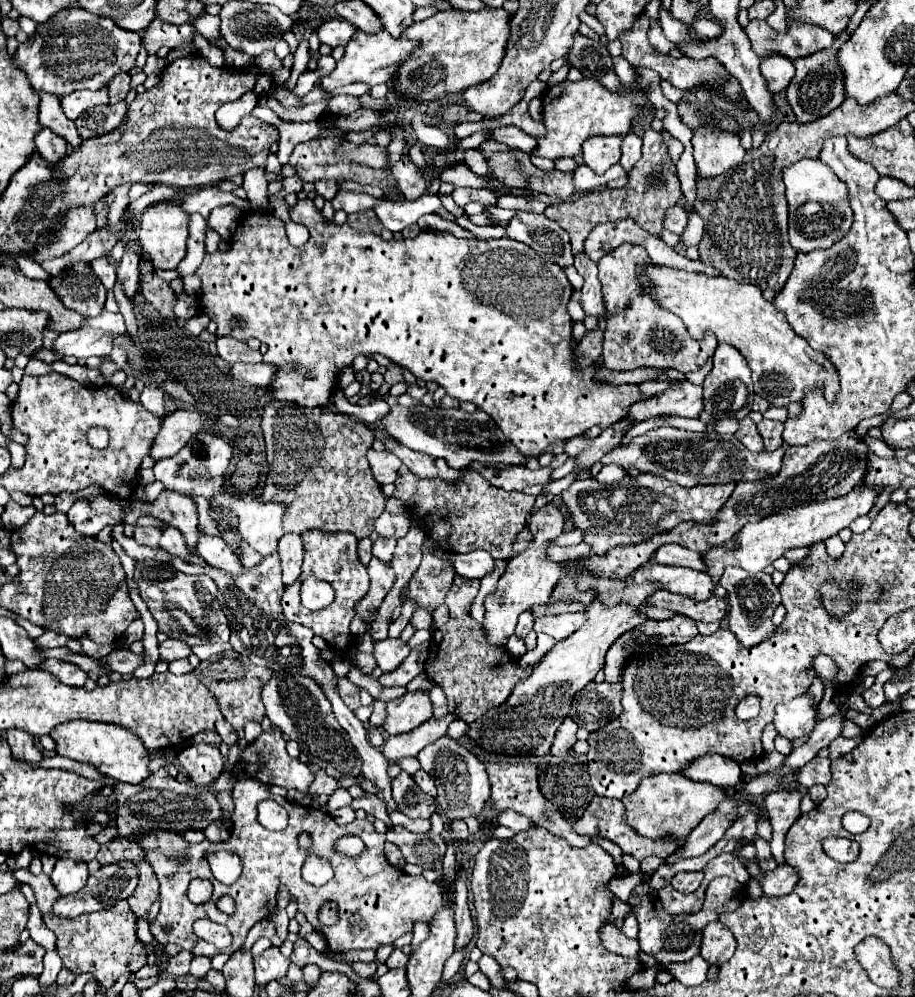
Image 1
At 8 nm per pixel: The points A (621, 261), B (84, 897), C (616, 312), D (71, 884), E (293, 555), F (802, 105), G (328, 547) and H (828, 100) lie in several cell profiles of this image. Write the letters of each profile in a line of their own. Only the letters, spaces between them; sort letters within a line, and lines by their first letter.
A C
B
D
E
F H
G

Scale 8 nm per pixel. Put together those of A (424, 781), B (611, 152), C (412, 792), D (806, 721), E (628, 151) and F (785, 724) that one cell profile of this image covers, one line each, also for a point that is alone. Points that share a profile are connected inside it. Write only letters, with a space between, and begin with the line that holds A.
A
B
C
D F
E

